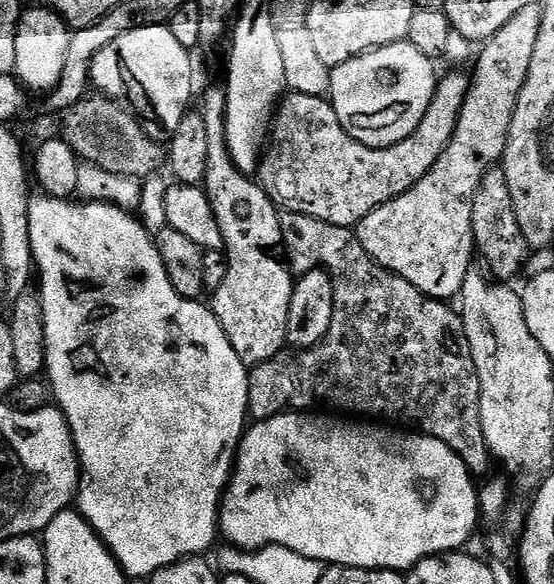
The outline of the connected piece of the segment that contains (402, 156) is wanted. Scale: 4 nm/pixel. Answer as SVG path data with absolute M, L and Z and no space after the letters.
M451 72L444 80L442 77L435 85L435 98L425 118L419 123L419 128L408 140L402 140L392 148L370 148L358 144L347 133L345 126L341 126L341 118L337 118L330 99L288 91L277 105L269 143L257 173L258 183L263 185L275 207L284 212L311 215L333 226L354 229L366 216L373 214L373 210L377 210L395 196L408 192L435 168L435 163L441 158L441 154L445 154L457 130L470 86L467 72Z

